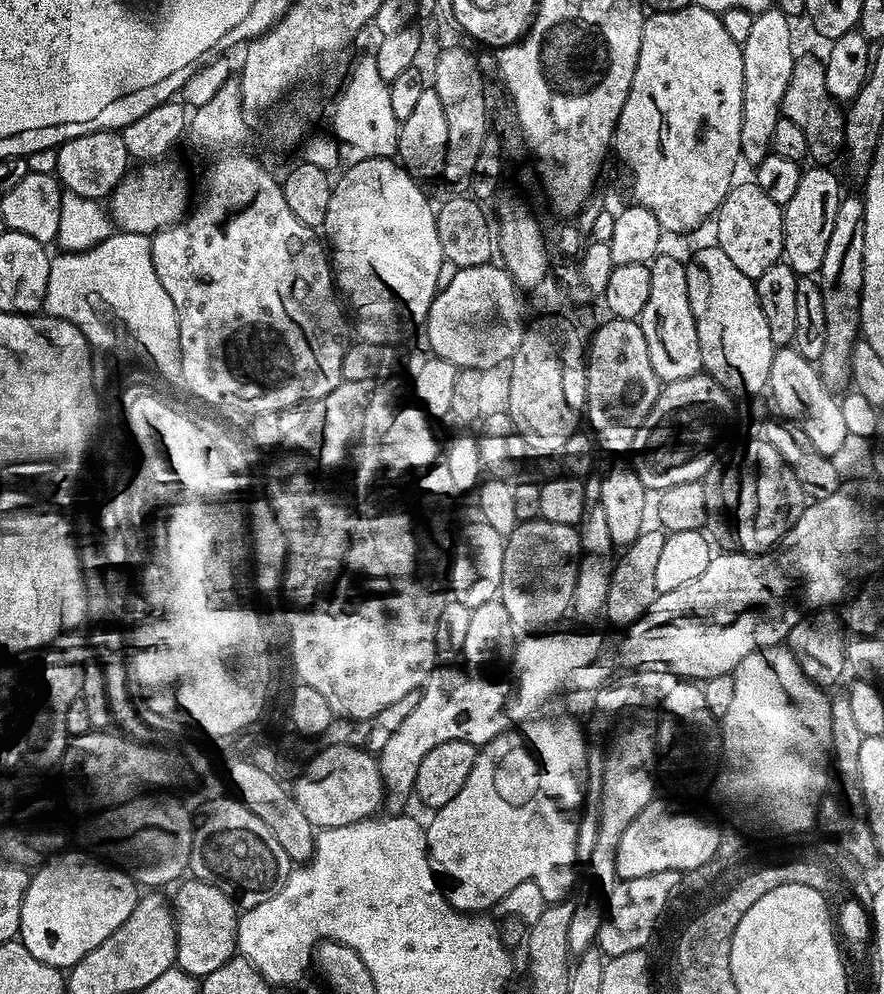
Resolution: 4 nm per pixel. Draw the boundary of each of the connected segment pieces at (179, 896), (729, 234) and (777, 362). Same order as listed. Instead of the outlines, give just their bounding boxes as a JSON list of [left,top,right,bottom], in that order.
[[170,878,238,978],[714,182,784,282],[767,346,848,456]]

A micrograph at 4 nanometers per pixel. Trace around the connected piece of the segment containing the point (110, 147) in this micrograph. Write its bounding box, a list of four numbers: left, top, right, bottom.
[55,131,130,201]

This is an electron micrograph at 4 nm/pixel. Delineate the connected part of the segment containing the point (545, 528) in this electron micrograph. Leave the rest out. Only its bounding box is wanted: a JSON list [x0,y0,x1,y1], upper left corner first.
[499,519,580,634]

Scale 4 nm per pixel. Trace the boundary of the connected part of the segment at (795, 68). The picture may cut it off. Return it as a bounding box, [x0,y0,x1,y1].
[783,55,845,166]

